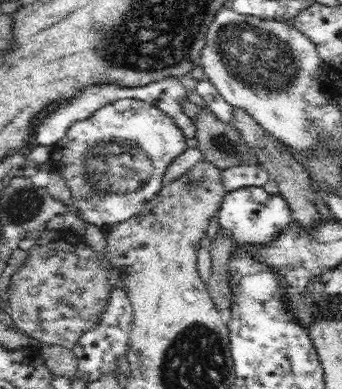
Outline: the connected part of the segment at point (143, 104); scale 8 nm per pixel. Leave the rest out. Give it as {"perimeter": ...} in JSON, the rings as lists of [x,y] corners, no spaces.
{"perimeter":[[[123,98],[100,107],[88,119],[71,125],[65,137],[51,146],[51,171],[59,172],[71,191],[72,204],[82,213],[82,219],[99,228],[127,221],[138,214],[162,188],[162,179],[169,164],[187,149],[187,141],[175,121],[148,101]]]}

